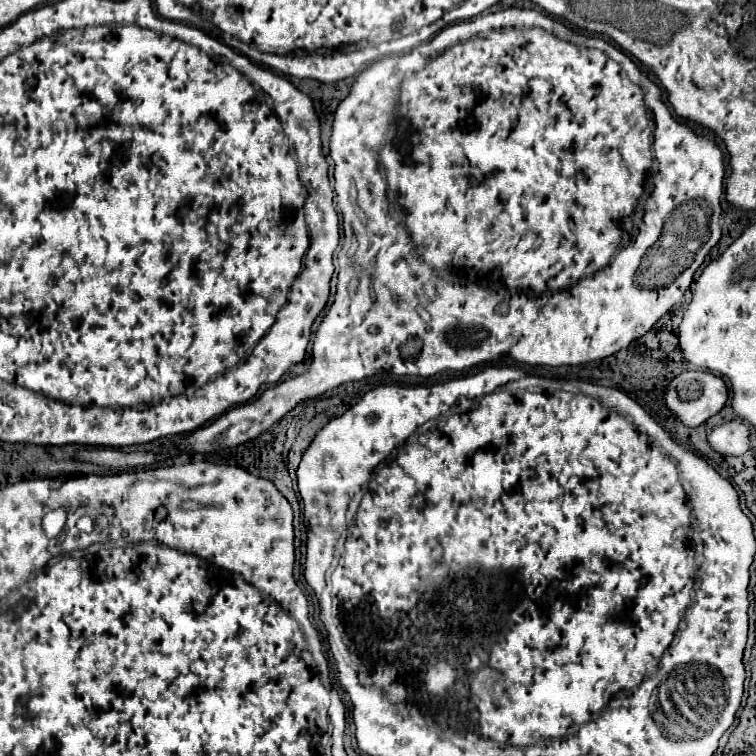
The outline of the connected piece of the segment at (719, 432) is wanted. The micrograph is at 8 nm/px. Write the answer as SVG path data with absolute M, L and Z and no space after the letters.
M732 419L712 429L708 443L722 455L744 455L750 449L750 431L744 421Z

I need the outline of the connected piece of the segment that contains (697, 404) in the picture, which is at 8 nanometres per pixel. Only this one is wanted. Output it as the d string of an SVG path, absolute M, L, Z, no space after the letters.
M708 371L680 373L666 389L668 409L688 427L698 427L720 413L728 399L728 387L722 377Z

